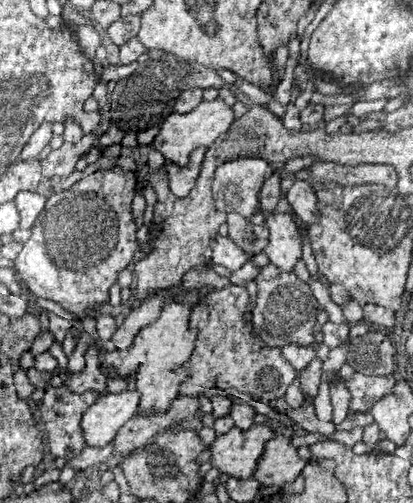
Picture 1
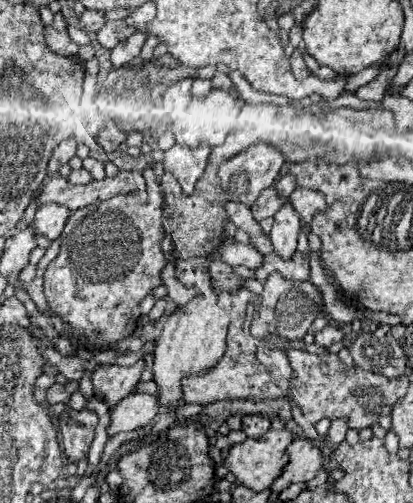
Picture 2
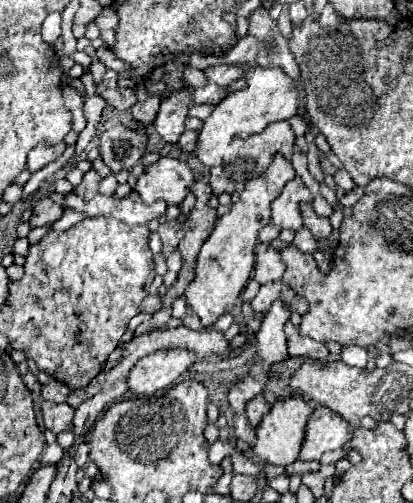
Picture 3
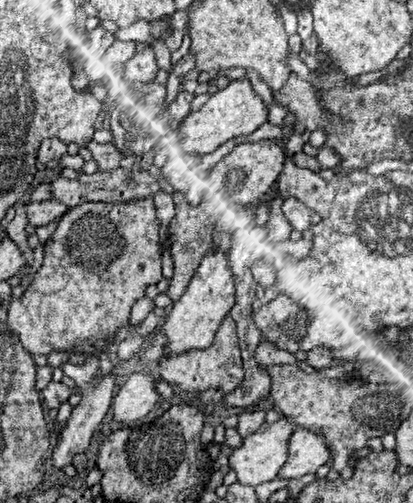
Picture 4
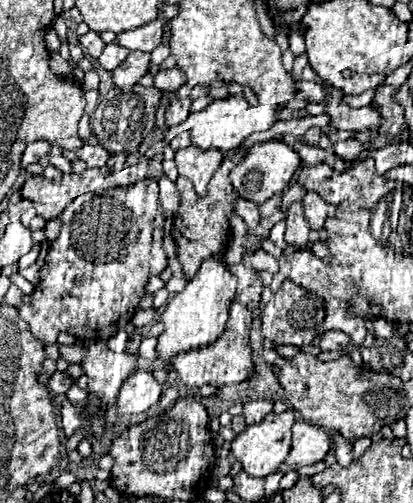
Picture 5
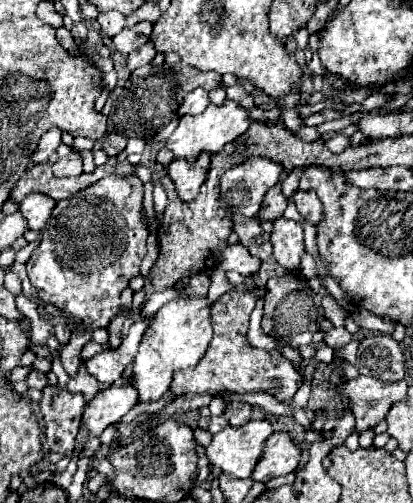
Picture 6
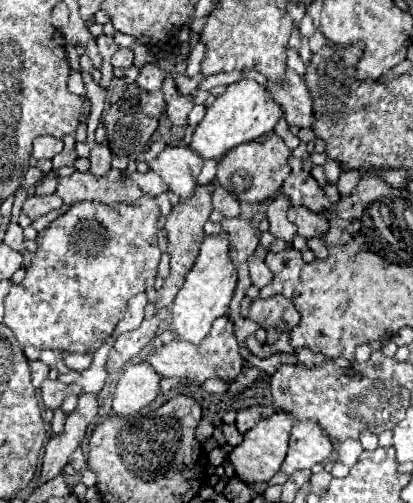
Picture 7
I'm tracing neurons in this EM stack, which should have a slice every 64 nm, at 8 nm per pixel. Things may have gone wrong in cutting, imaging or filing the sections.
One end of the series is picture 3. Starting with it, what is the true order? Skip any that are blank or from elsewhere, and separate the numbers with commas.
3, 7, 4, 5, 2, 6, 1

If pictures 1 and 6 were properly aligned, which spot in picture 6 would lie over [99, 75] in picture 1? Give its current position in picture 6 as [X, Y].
[107, 78]

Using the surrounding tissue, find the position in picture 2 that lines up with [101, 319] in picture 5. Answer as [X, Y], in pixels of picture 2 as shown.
[102, 335]

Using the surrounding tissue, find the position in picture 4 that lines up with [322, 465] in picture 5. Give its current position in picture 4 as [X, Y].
[313, 475]

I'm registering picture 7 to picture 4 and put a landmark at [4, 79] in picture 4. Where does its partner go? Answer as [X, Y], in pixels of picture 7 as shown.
[0, 75]

